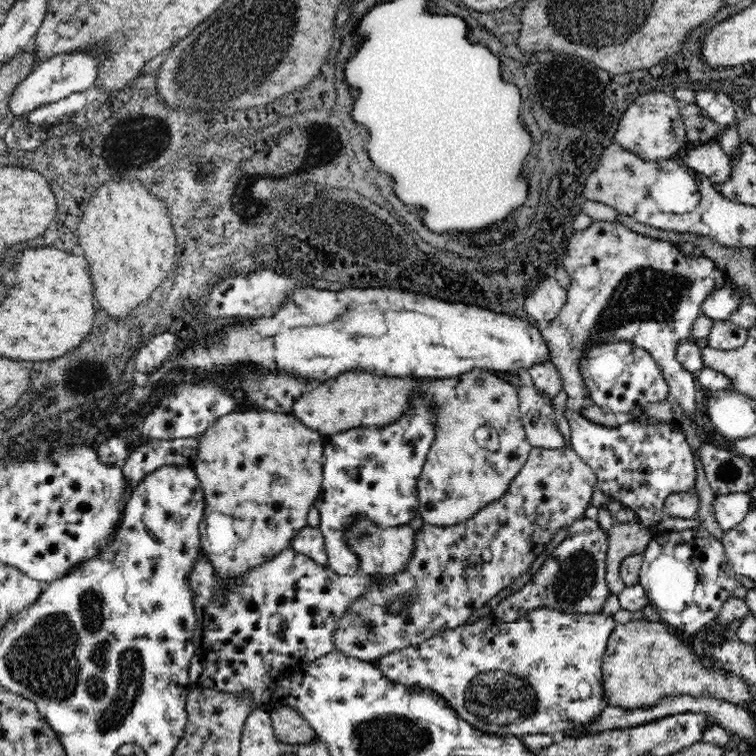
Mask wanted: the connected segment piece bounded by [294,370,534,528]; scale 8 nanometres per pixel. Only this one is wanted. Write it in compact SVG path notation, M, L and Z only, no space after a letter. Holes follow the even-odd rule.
M348 370L304 394L294 406L294 416L322 436L340 434L358 426L382 428L404 414L408 400L416 392L434 396L440 408L436 440L418 478L420 518L428 526L454 528L472 520L488 504L504 498L534 450L522 422L518 388L502 376L472 370L470 374L448 380L400 380L368 370ZM482 428L494 430L498 438L498 444L488 444L488 450L478 444L476 432Z

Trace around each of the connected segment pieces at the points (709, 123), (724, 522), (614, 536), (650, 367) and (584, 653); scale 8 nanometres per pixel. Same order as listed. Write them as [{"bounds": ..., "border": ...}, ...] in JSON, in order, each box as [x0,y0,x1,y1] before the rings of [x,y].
[{"bounds":[680,104,728,146],"border":[[[692,104],[692,106],[684,106],[680,108],[682,116],[684,116],[684,124],[686,124],[686,132],[688,132],[688,140],[696,146],[696,144],[704,144],[710,140],[720,140],[722,134],[728,130],[728,126],[720,126],[716,120],[712,120],[710,116],[704,116],[704,112]]]},{"bounds":[714,492,752,532],"border":[[[736,492],[736,494],[724,494],[724,496],[716,496],[714,500],[714,508],[716,508],[716,524],[728,532],[732,528],[736,528],[738,524],[742,524],[746,520],[748,506],[752,502],[750,492]]]},{"bounds":[606,522,652,596],"border":[[[630,522],[628,526],[614,526],[608,538],[608,558],[606,558],[606,582],[614,596],[624,592],[628,586],[622,580],[620,568],[622,560],[632,554],[644,554],[648,544],[652,542],[650,530],[644,530],[638,522]]]},{"bounds":[580,340,670,414],"border":[[[618,340],[594,346],[584,354],[580,364],[596,406],[610,406],[614,414],[634,414],[638,410],[644,410],[646,406],[652,406],[652,402],[662,402],[670,396],[668,384],[662,376],[662,368],[654,360],[654,356],[632,342]]]},{"bounds":[376,610,618,738],"border":[[[532,610],[530,614],[526,614],[524,618],[520,618],[518,622],[502,622],[496,614],[484,616],[484,618],[476,618],[474,624],[468,626],[460,626],[454,630],[446,630],[442,634],[436,634],[434,638],[422,642],[420,646],[408,646],[404,650],[396,650],[388,656],[384,656],[382,660],[378,660],[376,664],[380,666],[382,674],[390,680],[396,682],[400,686],[404,686],[406,690],[430,690],[432,694],[438,694],[442,700],[448,702],[448,706],[460,714],[460,718],[464,718],[468,724],[472,724],[474,728],[486,732],[486,734],[494,734],[494,736],[528,736],[528,734],[556,734],[556,732],[564,732],[570,738],[580,738],[578,736],[578,728],[582,728],[584,724],[592,722],[596,716],[600,716],[600,712],[608,706],[608,700],[604,696],[604,654],[606,654],[606,646],[610,640],[610,634],[614,632],[614,628],[618,626],[614,616],[608,614],[568,614],[568,612],[558,612],[558,610]]]}]

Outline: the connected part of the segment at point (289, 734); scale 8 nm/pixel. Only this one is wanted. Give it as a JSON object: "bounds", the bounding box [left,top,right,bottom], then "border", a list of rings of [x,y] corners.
{"bounds":[268,706,316,744],"border":[[[280,706],[268,714],[272,716],[274,734],[282,742],[286,742],[286,744],[300,744],[300,742],[308,744],[316,738],[314,728],[292,706]]]}

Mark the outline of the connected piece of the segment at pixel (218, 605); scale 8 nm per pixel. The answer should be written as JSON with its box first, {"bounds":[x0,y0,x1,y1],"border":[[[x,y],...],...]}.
{"bounds":[190,550,372,710],"border":[[[284,550],[280,556],[272,558],[270,562],[264,562],[262,566],[256,566],[252,572],[244,574],[242,578],[232,580],[228,586],[220,586],[210,560],[202,552],[196,568],[190,576],[192,590],[196,596],[198,606],[198,618],[200,624],[196,628],[196,658],[190,666],[190,680],[194,682],[194,688],[208,688],[224,694],[244,694],[250,696],[252,710],[264,710],[272,694],[278,690],[280,680],[286,676],[294,676],[302,666],[308,666],[310,662],[316,662],[318,658],[324,658],[326,654],[336,654],[336,630],[338,622],[348,614],[352,602],[368,594],[372,588],[370,576],[356,574],[356,576],[340,576],[328,566],[320,566],[310,556],[298,552],[298,550]]]}

